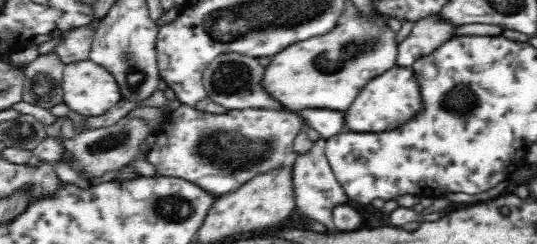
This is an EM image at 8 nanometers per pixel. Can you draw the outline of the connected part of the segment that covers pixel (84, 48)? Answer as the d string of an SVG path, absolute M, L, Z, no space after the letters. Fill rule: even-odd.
M88 25L76 27L64 34L64 41L55 49L55 53L65 65L88 60L94 35L95 31Z

